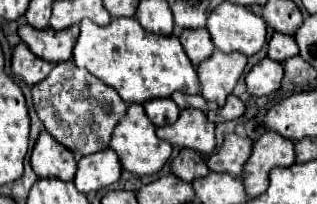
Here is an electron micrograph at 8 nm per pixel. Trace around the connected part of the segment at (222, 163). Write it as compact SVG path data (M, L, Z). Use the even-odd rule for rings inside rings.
M230 133L224 137L222 149L206 157L206 165L210 171L220 171L232 177L240 177L250 153L252 153L252 139Z

